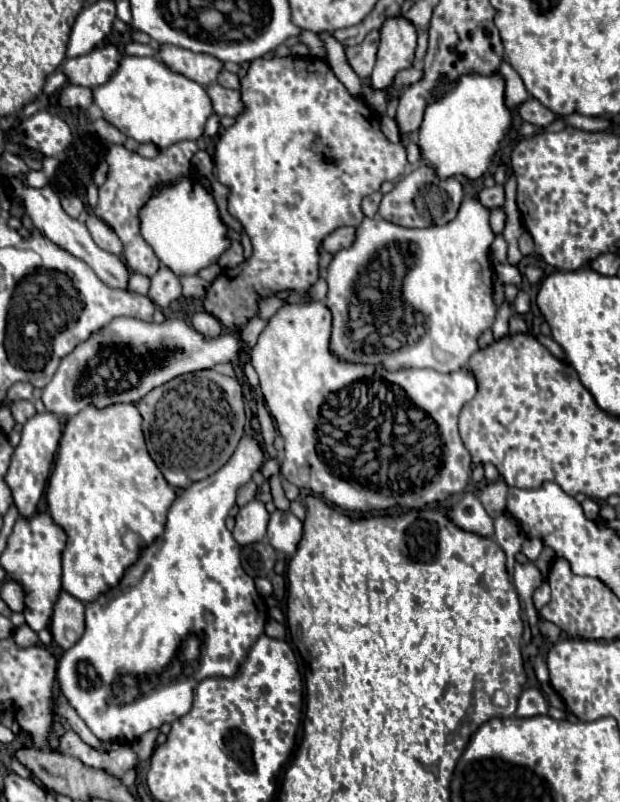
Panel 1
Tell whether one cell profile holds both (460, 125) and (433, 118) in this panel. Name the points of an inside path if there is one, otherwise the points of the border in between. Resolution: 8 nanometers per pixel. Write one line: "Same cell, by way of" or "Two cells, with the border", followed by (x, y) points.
Same cell, by way of (446, 123)

